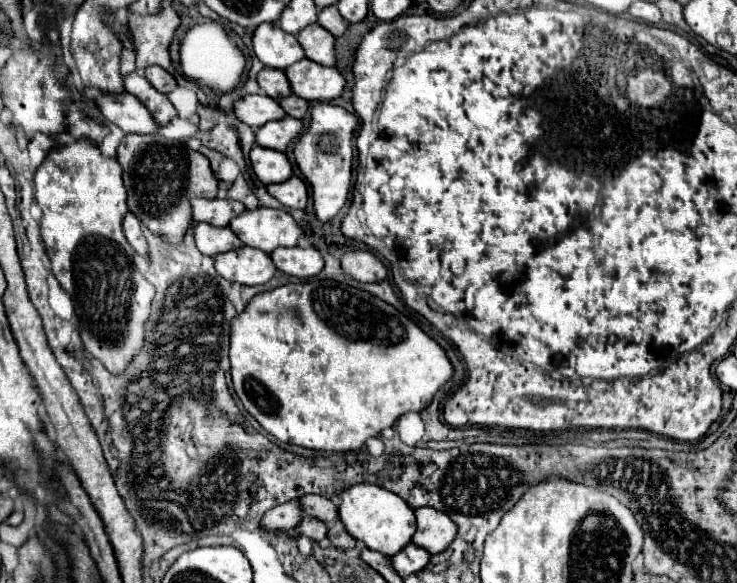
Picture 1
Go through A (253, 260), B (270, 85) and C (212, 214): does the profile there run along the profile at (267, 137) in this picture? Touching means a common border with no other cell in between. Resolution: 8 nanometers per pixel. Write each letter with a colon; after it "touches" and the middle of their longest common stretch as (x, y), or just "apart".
A: apart
B: apart
C: apart

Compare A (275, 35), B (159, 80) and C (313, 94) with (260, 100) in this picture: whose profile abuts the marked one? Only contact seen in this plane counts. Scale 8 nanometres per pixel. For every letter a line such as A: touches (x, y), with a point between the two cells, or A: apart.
A: apart
B: apart
C: apart

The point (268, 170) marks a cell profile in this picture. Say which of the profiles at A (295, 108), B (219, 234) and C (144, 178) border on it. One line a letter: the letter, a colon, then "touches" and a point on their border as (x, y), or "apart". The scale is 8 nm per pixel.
A: apart
B: apart
C: apart

